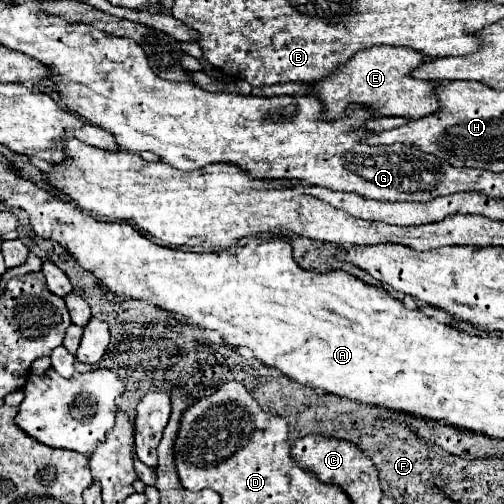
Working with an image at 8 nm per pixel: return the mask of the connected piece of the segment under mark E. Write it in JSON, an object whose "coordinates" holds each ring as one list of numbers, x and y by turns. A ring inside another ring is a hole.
{"coordinates":[[392,45,370,47,358,51,344,67,340,67,328,79,312,83,312,93,316,93,324,101,326,119,340,117,350,103,364,103,372,107,376,113,386,117,398,115,398,117,420,119,440,109,440,103,436,99,436,85,440,83,412,77,412,71,416,71,420,65,424,65,424,55,416,49,392,47]]}

